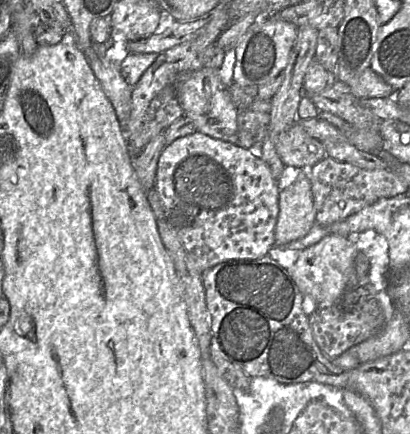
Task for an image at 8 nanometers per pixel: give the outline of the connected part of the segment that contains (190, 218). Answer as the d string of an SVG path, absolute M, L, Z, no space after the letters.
M195 132L191 135L179 138L171 144L166 145L159 156L154 188L160 197L165 221L177 233L191 267L201 275L204 271L226 261L260 258L267 255L269 250L274 246L275 227L279 214L280 190L278 181L273 177L270 167L254 150L212 138L201 132Z

